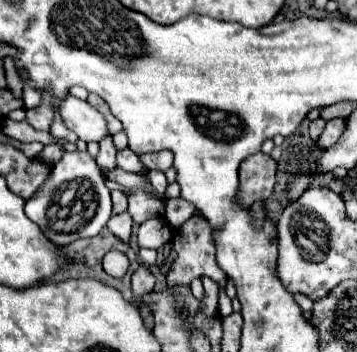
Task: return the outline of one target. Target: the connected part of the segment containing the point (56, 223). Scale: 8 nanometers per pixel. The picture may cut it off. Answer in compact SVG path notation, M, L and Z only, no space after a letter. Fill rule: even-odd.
M75 150L75 152L65 152L63 158L55 164L51 170L49 178L41 186L39 192L35 192L27 202L25 202L25 214L31 222L35 222L41 232L47 236L57 246L67 246L75 240L81 238L93 238L101 232L101 228L107 224L111 218L111 192L105 186L105 178L95 164L95 158L87 150ZM71 184L71 190L75 190L75 196L71 198L71 214L49 214L53 206L57 206L59 194Z

